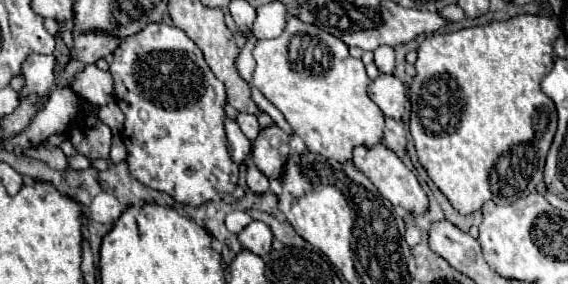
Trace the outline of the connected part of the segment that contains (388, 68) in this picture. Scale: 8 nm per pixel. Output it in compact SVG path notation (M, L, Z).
M383 45L377 49L377 55L375 55L375 65L381 73L393 73L395 69L395 53L391 47Z

